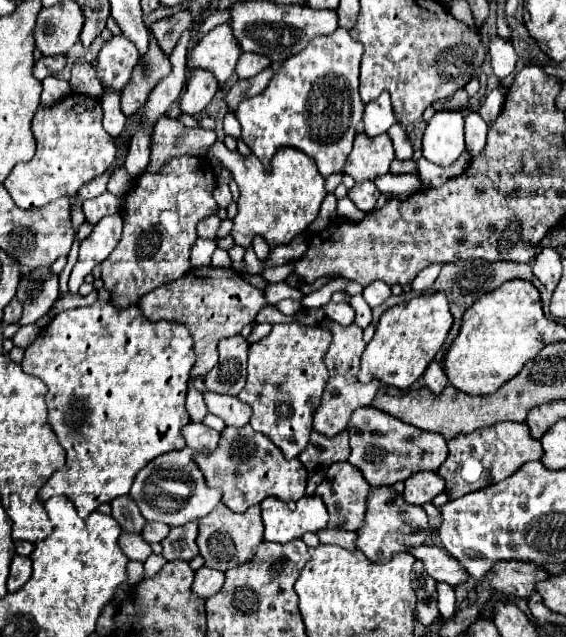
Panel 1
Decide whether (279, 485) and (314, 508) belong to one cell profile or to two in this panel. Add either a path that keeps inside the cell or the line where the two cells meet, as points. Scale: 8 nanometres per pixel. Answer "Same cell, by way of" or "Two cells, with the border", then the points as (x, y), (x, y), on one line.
Two cells, with the border (260, 505), (262, 500), (268, 496), (275, 496), (280, 500), (293, 504), (305, 495)

